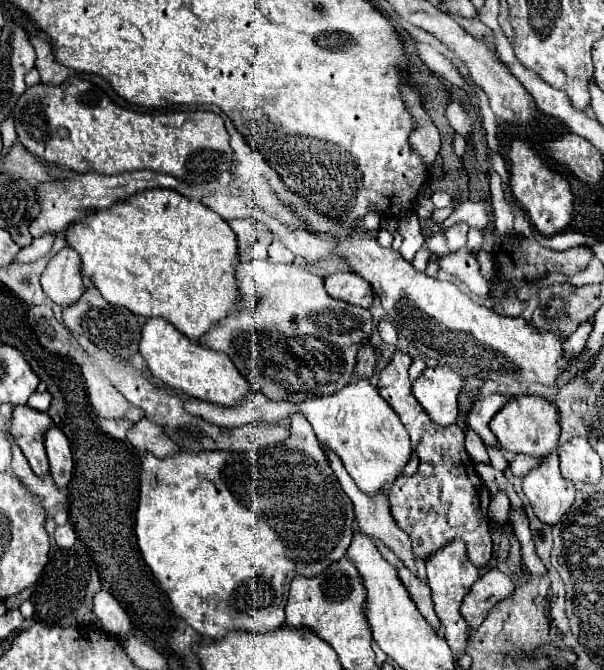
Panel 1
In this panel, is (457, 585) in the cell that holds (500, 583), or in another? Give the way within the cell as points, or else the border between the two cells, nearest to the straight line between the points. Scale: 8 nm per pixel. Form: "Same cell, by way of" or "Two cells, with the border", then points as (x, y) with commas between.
Two cells, with the border (472, 630), (470, 623), (462, 616), (461, 607), (464, 598), (481, 575)

